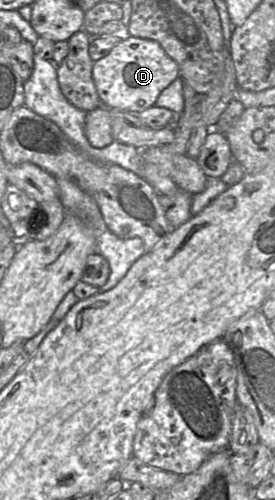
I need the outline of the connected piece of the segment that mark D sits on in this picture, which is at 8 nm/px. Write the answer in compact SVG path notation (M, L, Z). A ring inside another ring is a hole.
M128 33L92 67L92 78L101 104L130 114L138 114L153 107L160 93L178 77L176 62L158 42L132 37Z

